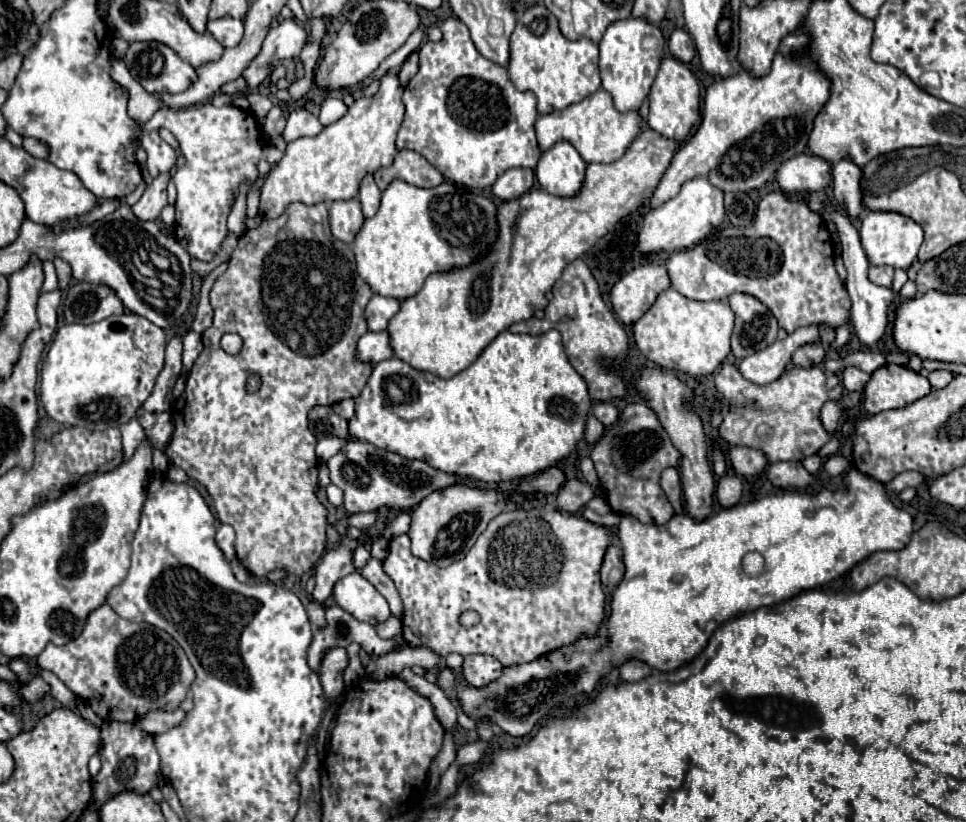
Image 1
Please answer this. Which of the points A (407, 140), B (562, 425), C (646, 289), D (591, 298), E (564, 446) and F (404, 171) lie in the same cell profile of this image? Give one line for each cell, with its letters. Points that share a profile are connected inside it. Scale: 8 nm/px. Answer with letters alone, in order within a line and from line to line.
A
B E
C
D
F

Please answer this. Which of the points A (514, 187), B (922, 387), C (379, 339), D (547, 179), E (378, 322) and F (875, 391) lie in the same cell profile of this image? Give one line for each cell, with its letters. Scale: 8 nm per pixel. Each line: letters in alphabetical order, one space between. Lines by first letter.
A
B F
C
D
E

